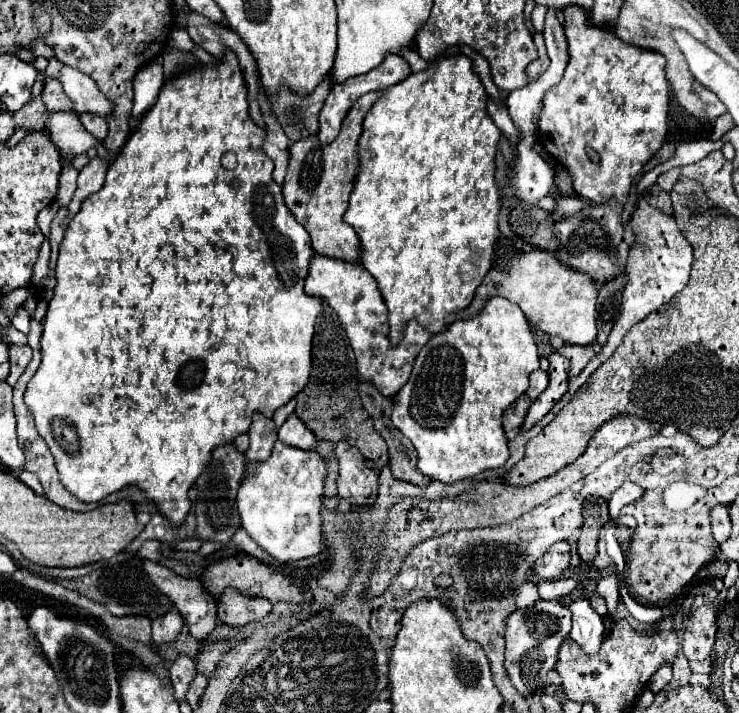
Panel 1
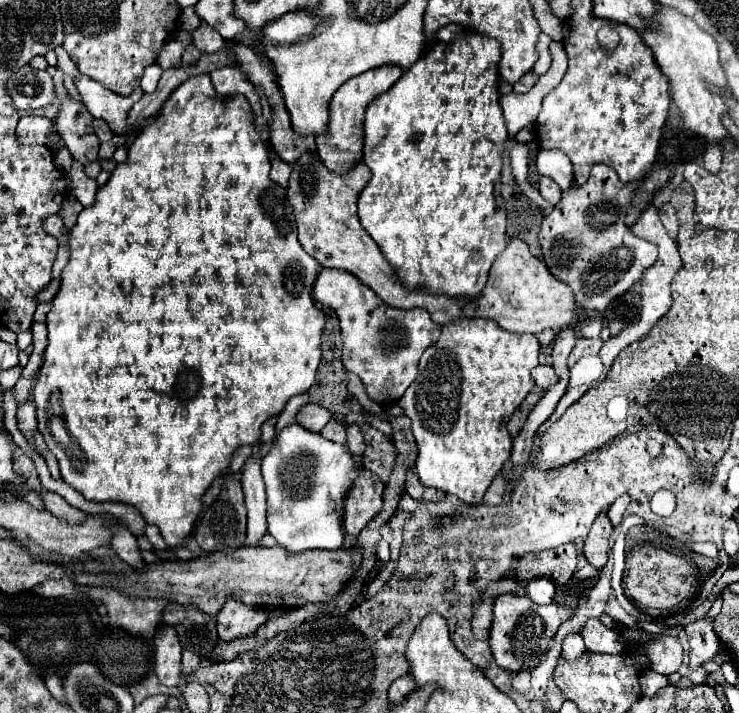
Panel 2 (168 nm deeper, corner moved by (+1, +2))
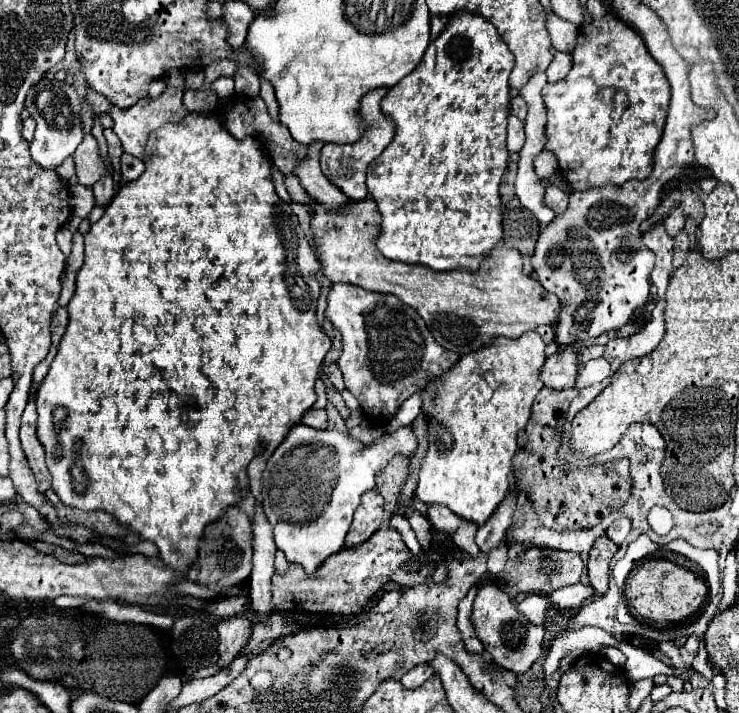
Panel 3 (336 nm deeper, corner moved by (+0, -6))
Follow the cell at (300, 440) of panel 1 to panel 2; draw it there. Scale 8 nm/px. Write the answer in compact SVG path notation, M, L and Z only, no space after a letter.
M308 403L304 405L298 415L296 415L296 423L302 425L304 429L310 429L312 433L320 433L322 427L332 419L332 415L320 407L320 405L314 405L314 403Z

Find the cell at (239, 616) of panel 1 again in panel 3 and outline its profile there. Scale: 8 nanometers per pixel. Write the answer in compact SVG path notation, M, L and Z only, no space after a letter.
M245 615L229 617L217 625L217 631L219 631L219 647L217 647L219 661L217 661L217 665L219 665L219 669L227 669L229 663L241 653L251 627L253 625Z

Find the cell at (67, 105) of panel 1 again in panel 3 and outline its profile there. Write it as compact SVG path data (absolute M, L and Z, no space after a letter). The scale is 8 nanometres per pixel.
M85 133L85 139L77 147L73 159L75 159L75 169L77 169L77 179L85 187L93 187L97 181L101 181L107 175L105 161L99 155L97 139L91 133Z

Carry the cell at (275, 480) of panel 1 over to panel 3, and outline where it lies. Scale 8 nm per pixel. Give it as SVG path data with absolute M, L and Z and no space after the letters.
M295 425L285 441L275 449L267 467L263 471L263 509L267 521L273 525L275 545L281 549L289 563L299 563L305 573L315 573L315 569L333 553L345 547L345 535L353 521L353 513L361 503L361 495L375 487L375 477L383 471L383 467L397 455L411 457L417 449L417 437L411 425L401 427L393 433L381 435L371 445L363 445L361 441L353 439L349 433L339 431L319 431L307 425Z

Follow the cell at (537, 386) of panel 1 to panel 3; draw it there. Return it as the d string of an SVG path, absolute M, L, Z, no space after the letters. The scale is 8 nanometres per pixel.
M565 347L547 357L541 371L541 381L545 383L545 387L551 389L571 389L575 385L577 375L579 375L579 353L573 347Z

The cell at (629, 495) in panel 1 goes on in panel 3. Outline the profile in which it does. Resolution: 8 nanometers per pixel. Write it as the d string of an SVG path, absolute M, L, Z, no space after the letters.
M621 517L621 519L617 519L617 521L607 529L607 537L609 537L615 545L621 545L621 543L625 541L625 537L629 535L629 531L631 531L629 519L627 519L627 517Z

